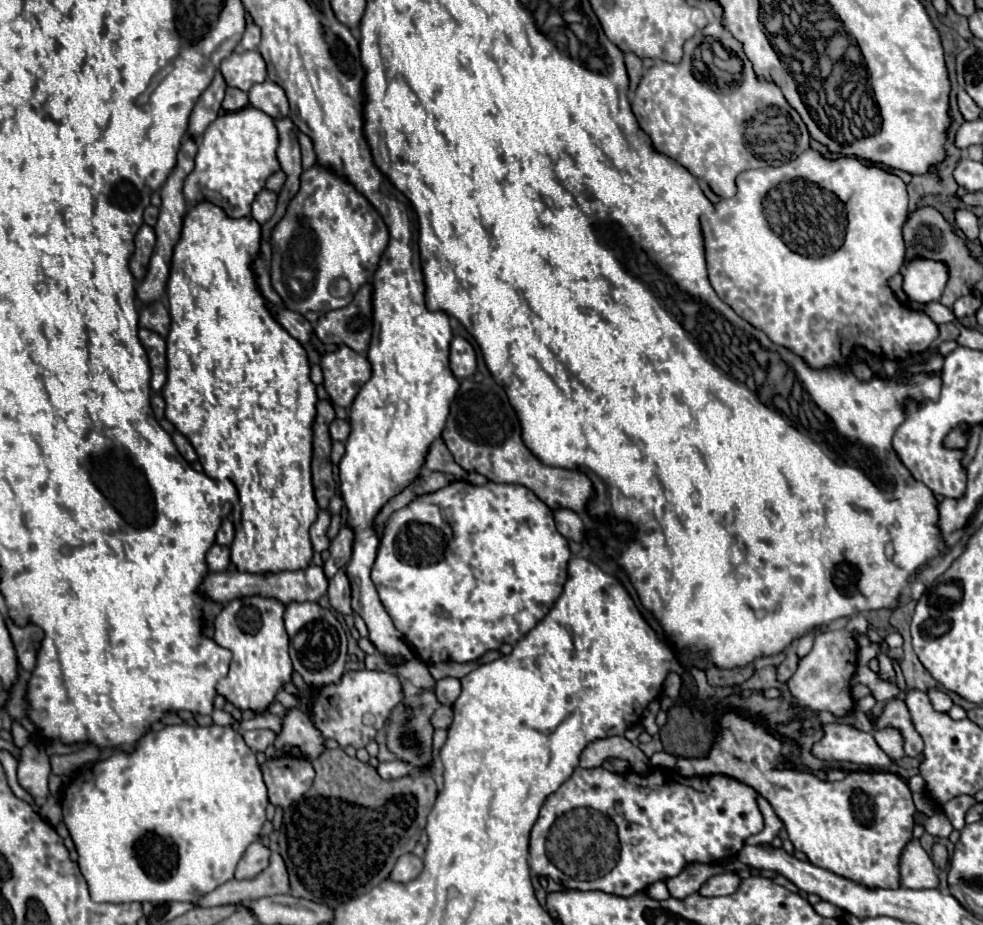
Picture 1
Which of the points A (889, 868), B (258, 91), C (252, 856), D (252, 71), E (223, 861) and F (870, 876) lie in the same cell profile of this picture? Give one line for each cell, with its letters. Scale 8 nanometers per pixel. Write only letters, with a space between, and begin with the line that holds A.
A F
B
C
D
E

